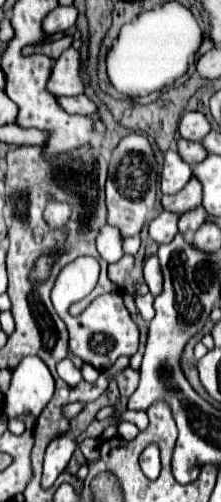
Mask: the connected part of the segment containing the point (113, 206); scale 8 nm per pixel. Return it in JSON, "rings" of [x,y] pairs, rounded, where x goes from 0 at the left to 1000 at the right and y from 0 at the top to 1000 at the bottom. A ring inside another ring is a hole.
{"rings":[[[593,263],[529,287],[493,323],[493,351],[475,371],[484,418],[493,418],[484,442],[502,450],[529,450],[557,470],[638,466],[647,450],[665,446],[665,434],[701,414],[710,375],[719,375],[719,323],[701,315],[701,303],[647,267]]]}

